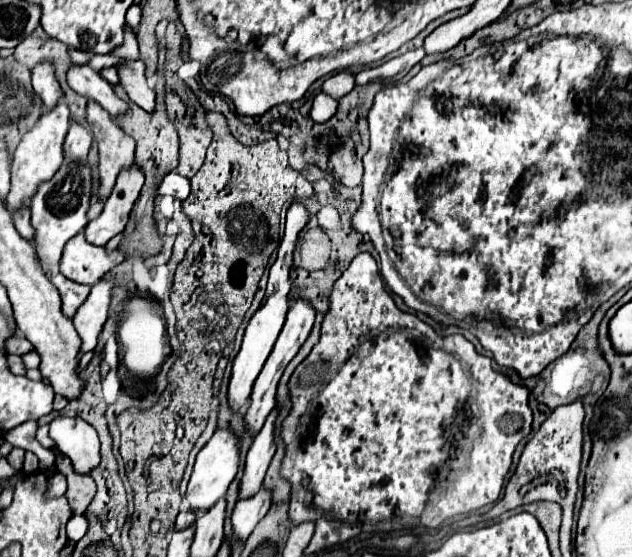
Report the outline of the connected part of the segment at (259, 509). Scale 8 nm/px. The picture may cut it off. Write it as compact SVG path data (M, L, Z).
M260 489L258 495L246 501L238 501L232 513L232 529L236 539L246 541L268 509L270 509L270 491L266 489Z

